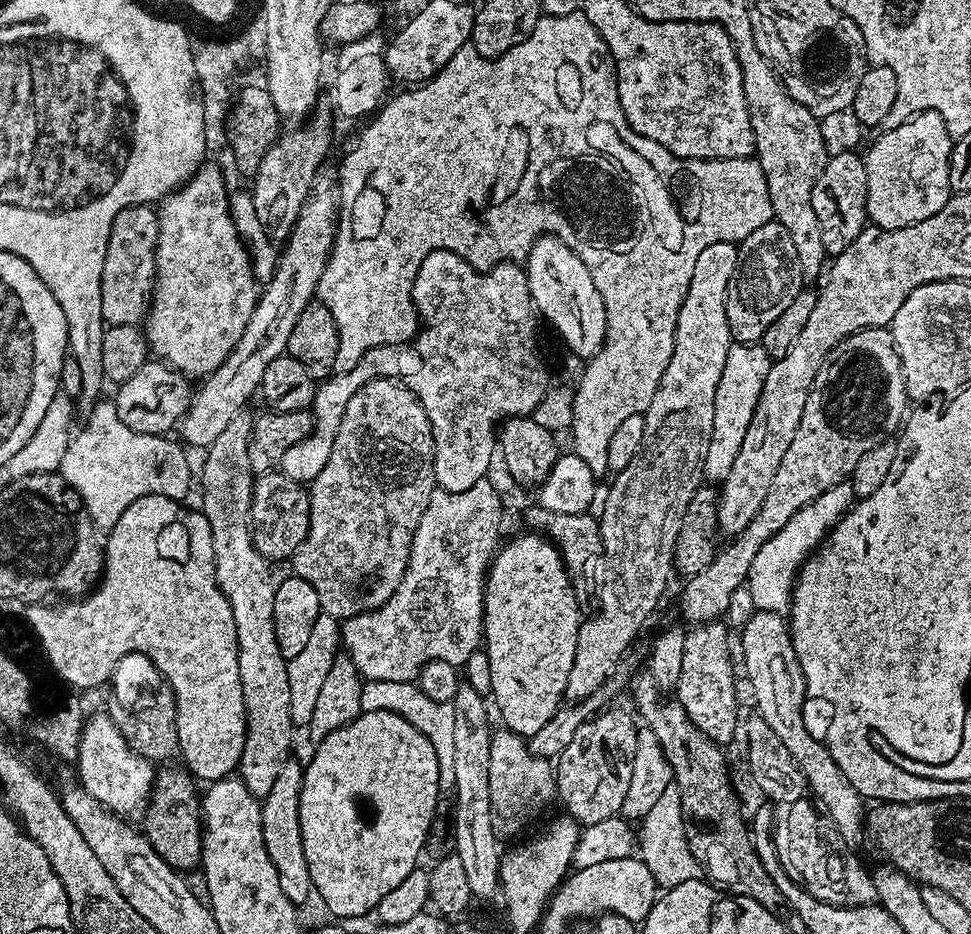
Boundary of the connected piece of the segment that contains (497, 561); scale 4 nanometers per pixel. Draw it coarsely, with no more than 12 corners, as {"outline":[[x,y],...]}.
{"outline":[[560,552],[490,561],[482,644],[503,727],[562,707],[582,615]]}

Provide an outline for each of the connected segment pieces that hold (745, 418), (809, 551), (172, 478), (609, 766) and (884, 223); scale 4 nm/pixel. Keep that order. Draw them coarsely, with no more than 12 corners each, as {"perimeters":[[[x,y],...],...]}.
{"perimeters":[[[733,342],[714,394],[705,481],[722,482],[772,362]],[[848,482],[802,506],[750,562],[752,608],[787,613],[796,576],[857,499]],[[111,399],[58,471],[97,530],[138,498],[185,499],[175,439],[130,430]],[[611,708],[554,764],[581,826],[621,815],[638,724]],[[939,109],[865,151],[881,231],[933,217],[952,195],[953,137]]]}

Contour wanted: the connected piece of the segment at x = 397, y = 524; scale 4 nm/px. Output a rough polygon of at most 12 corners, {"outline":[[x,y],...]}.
{"outline":[[397,381],[346,402],[291,571],[343,622],[398,590],[436,487]]}

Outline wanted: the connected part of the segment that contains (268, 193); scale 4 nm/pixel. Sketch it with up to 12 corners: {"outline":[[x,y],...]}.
{"outline":[[285,131],[252,184],[252,212],[287,240],[325,163],[332,132]]}

